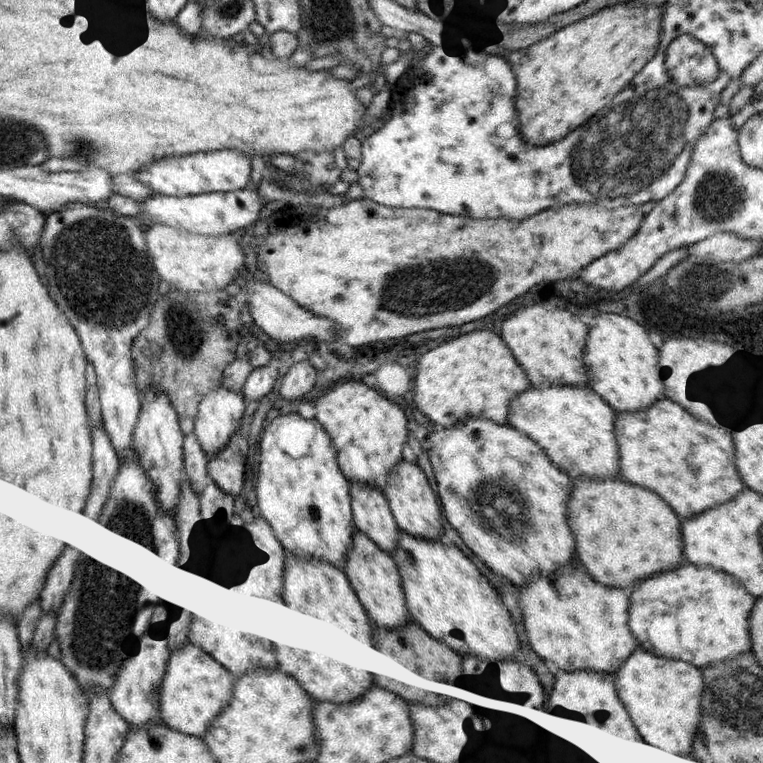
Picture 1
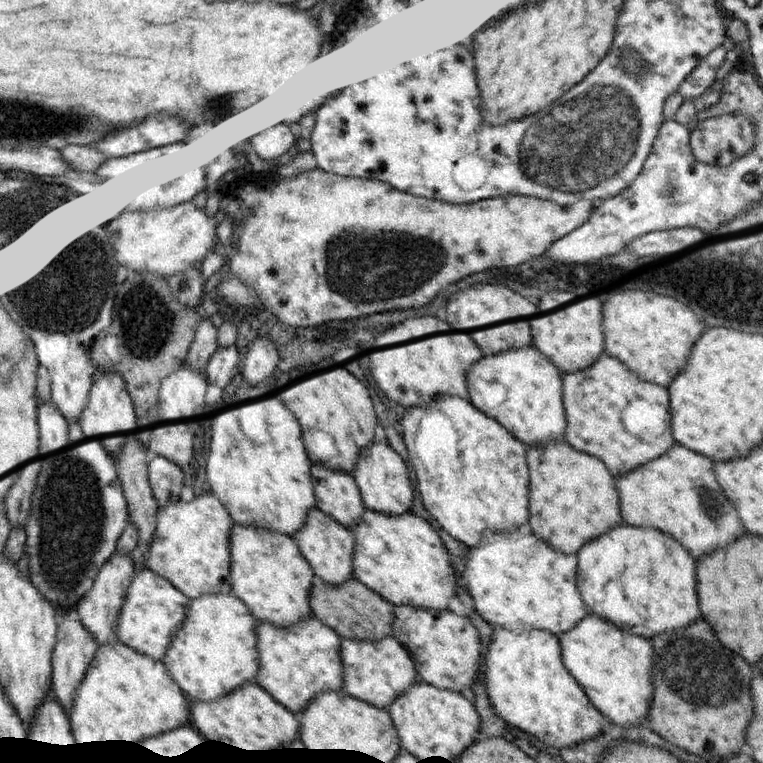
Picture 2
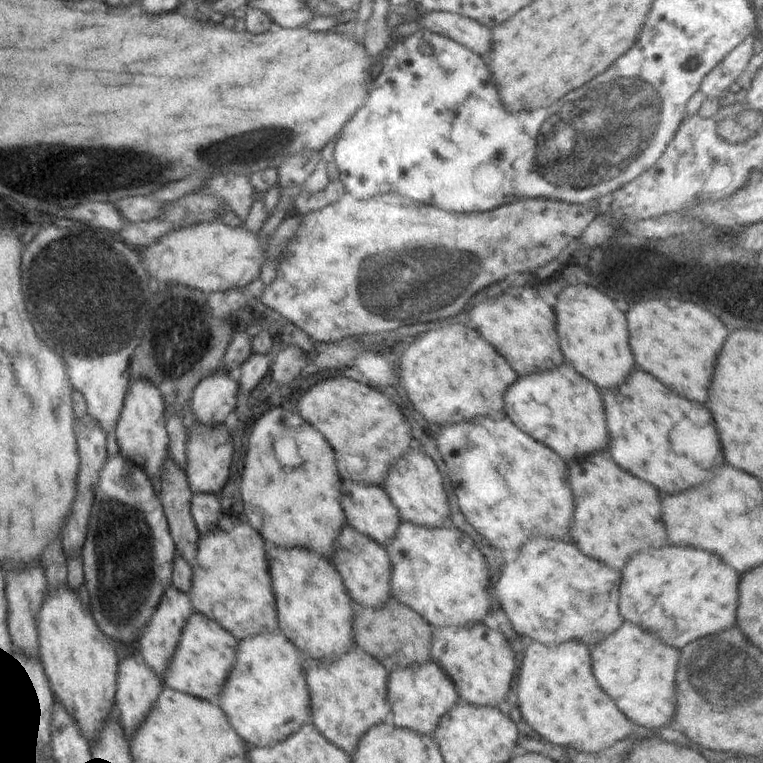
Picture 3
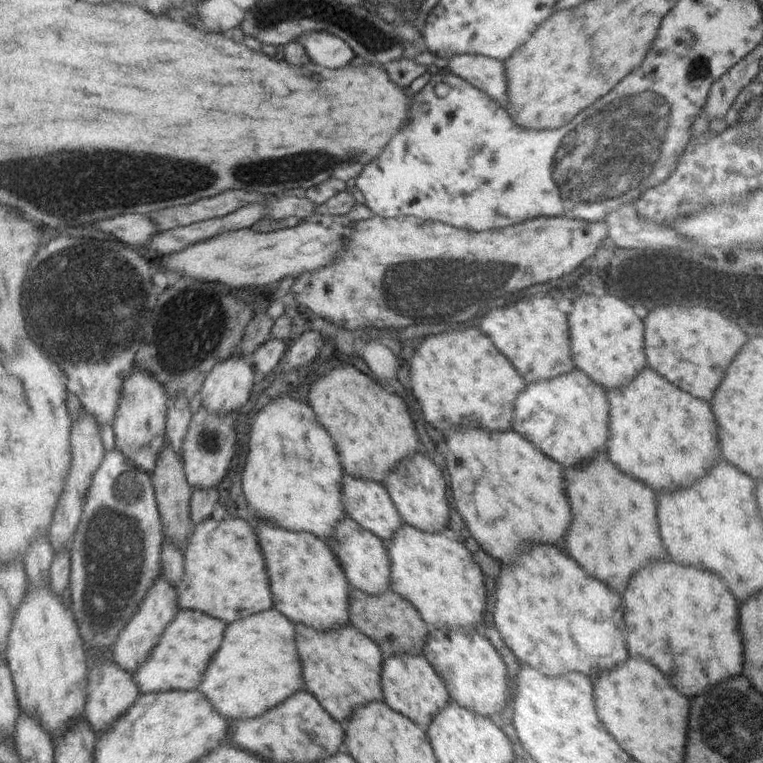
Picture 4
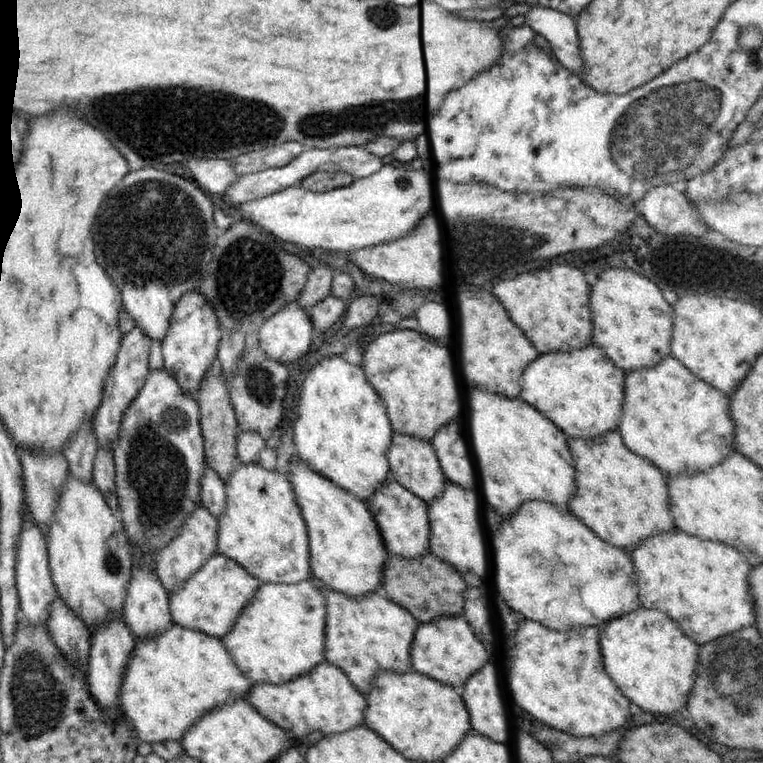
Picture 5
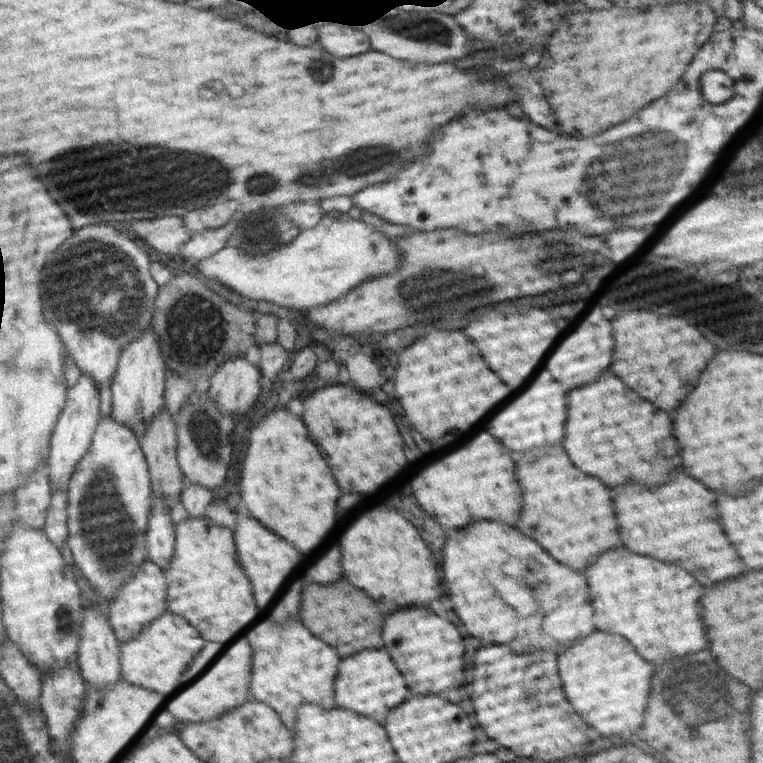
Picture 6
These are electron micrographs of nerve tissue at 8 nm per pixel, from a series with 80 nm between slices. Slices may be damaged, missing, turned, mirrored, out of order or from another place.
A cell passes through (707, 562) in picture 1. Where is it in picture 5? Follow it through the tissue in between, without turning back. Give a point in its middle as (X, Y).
(732, 504)

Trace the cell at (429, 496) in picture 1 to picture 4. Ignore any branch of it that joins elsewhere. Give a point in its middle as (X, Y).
(417, 488)

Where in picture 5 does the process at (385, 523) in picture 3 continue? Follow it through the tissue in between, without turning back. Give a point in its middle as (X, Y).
(412, 464)

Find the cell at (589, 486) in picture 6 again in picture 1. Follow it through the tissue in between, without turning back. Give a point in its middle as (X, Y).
(627, 532)

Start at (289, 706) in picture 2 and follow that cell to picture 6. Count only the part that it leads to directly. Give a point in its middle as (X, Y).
(292, 667)

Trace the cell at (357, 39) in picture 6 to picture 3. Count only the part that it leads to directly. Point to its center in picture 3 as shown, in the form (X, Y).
(289, 12)

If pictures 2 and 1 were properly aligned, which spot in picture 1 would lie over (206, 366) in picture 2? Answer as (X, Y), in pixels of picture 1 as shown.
(244, 374)

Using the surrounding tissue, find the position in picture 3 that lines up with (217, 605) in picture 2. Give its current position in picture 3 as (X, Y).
(276, 652)

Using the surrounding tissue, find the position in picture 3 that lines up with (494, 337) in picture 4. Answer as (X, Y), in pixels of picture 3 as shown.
(477, 325)

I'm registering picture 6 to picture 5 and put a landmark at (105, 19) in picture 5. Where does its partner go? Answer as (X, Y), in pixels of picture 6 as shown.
(34, 78)

